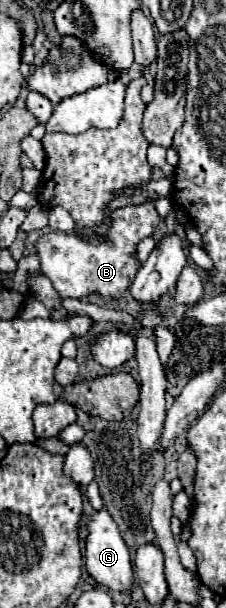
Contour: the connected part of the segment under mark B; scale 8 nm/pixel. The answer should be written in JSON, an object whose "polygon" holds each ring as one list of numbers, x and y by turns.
{"polygon":[[155,200,137,206,123,206,109,214,109,228,103,240,93,244,81,238,67,236,63,232,49,232,39,238,37,254,41,258,41,272,53,282,61,298,85,298,101,294,105,300,119,298,129,286,141,262,137,260,137,244,151,236,161,222,155,210]]}

